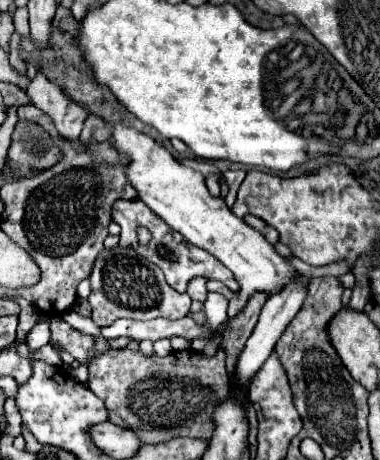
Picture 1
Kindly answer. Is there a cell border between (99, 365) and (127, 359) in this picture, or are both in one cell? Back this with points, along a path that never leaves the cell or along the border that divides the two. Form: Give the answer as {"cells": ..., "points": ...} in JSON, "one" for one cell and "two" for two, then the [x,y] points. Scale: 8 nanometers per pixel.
{"cells":"one","points":[[113,360]]}

